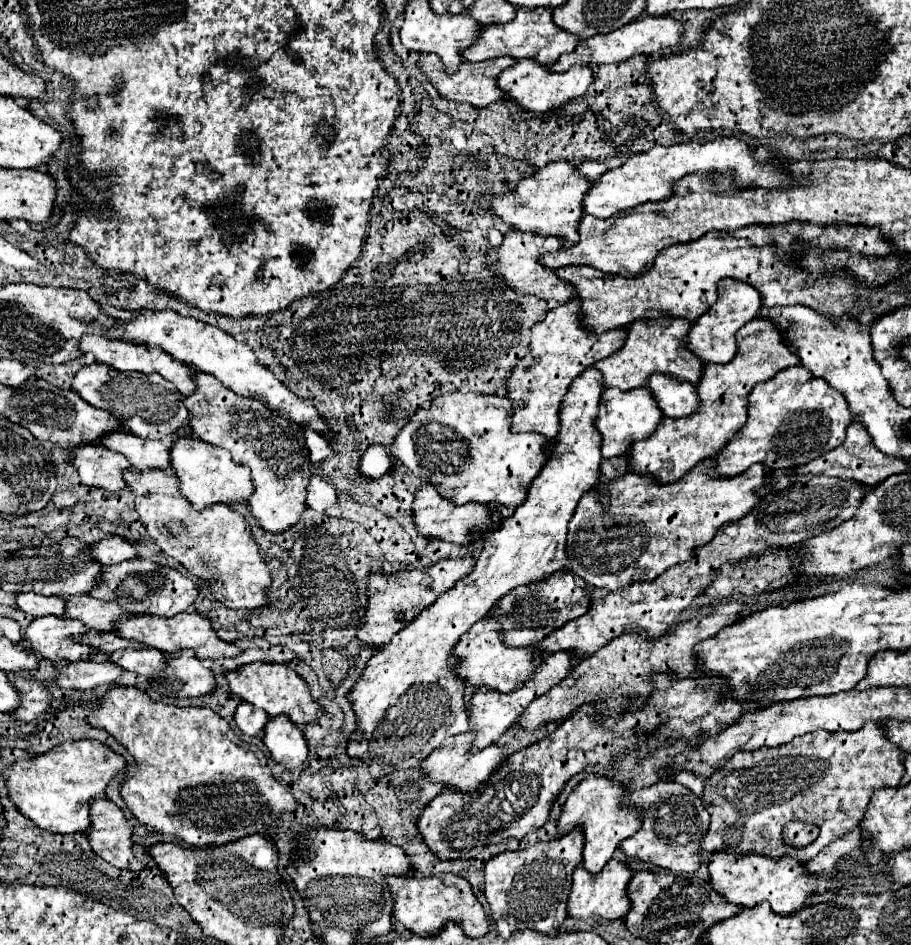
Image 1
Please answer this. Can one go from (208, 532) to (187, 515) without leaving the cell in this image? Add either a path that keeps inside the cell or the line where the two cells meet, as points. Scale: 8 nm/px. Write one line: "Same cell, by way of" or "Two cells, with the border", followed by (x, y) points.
Same cell, by way of (199, 521)

